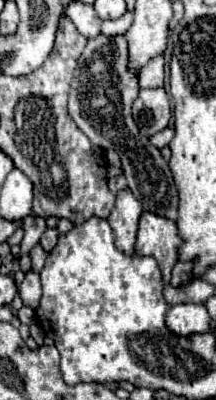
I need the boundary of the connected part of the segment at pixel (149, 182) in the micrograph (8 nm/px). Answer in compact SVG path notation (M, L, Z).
M98 35L88 41L70 85L68 113L74 123L84 131L84 135L102 149L114 149L124 167L128 189L138 197L144 211L178 219L178 191L170 173L168 163L162 159L160 151L150 145L146 137L138 133L132 119L132 103L138 97L138 77L128 71L128 45L122 35L104 37Z

